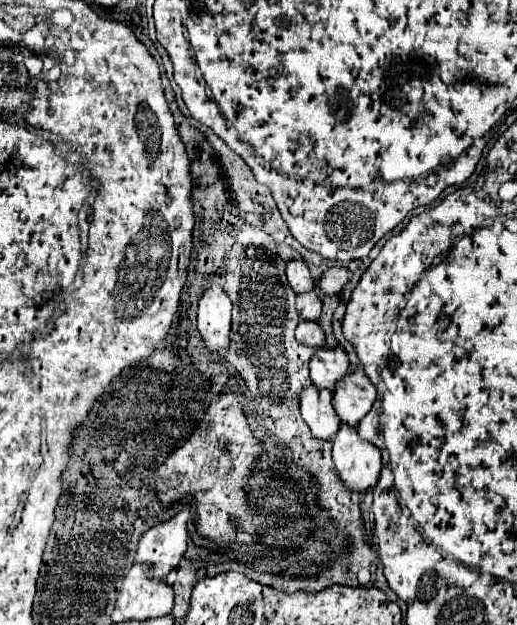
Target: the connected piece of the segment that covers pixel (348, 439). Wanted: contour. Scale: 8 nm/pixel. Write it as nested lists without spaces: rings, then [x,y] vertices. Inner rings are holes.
[[[342,428],[332,440],[332,458],[344,488],[352,494],[366,494],[380,478],[382,456],[380,450],[364,442],[356,428]]]

